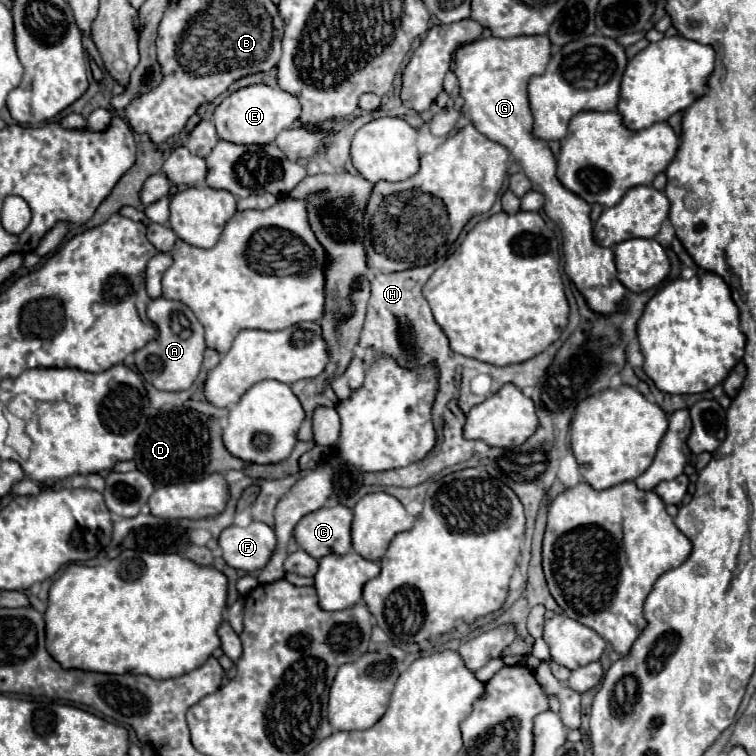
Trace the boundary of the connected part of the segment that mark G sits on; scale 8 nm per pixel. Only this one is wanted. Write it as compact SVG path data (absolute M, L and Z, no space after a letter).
M523 35L523 37L511 37L511 39L499 39L499 37L489 37L489 39L477 39L475 43L467 43L457 49L455 53L455 75L461 85L461 95L465 99L463 113L471 119L471 123L481 131L485 137L501 143L507 147L513 155L513 159L523 167L523 173L531 179L533 189L539 191L545 197L545 213L559 225L561 235L563 235L563 255L565 255L565 273L569 279L575 283L579 293L585 297L587 305L591 311L599 315L611 315L617 311L617 305L625 297L625 287L617 279L617 269L615 269L615 257L613 251L607 247L601 247L593 241L593 225L589 219L591 207L579 199L575 193L567 191L559 179L555 177L555 157L549 151L547 143L535 139L531 135L531 125L533 117L529 111L529 101L527 101L527 81L533 75L541 75L551 59L551 41L547 35Z

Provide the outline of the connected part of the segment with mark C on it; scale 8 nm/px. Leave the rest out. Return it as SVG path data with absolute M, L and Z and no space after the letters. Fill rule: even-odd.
M327 505L307 513L295 527L295 541L311 557L321 559L331 553L351 551L351 509L343 505Z

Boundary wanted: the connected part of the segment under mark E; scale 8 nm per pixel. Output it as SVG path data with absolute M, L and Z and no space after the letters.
M265 83L259 85L247 85L225 97L213 111L213 123L217 127L219 139L231 141L231 143L259 143L267 145L277 139L277 135L291 127L301 115L301 103L295 95L279 89L269 87Z

